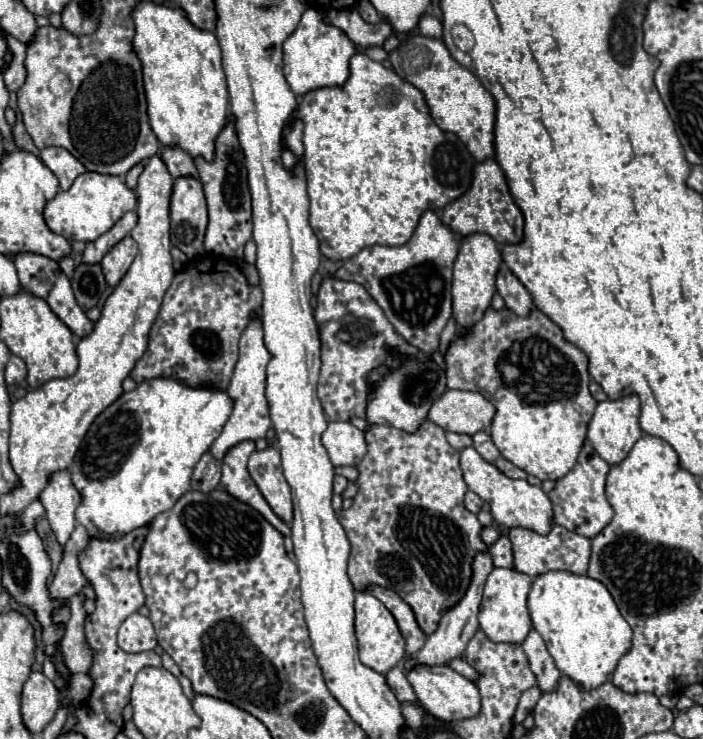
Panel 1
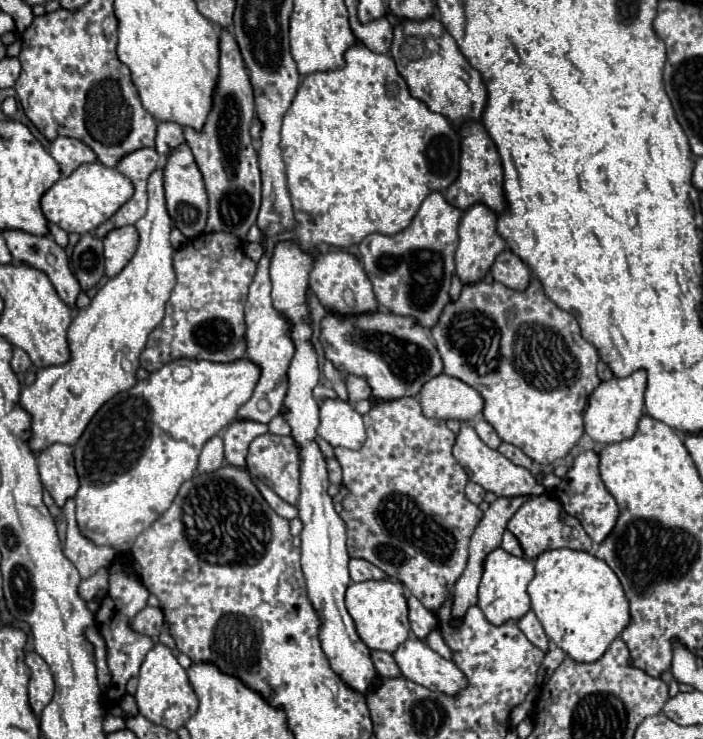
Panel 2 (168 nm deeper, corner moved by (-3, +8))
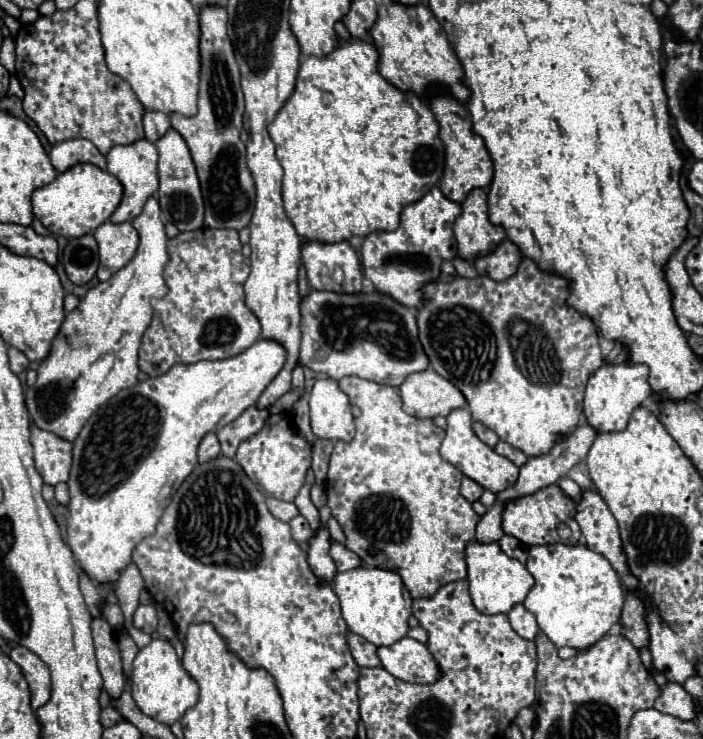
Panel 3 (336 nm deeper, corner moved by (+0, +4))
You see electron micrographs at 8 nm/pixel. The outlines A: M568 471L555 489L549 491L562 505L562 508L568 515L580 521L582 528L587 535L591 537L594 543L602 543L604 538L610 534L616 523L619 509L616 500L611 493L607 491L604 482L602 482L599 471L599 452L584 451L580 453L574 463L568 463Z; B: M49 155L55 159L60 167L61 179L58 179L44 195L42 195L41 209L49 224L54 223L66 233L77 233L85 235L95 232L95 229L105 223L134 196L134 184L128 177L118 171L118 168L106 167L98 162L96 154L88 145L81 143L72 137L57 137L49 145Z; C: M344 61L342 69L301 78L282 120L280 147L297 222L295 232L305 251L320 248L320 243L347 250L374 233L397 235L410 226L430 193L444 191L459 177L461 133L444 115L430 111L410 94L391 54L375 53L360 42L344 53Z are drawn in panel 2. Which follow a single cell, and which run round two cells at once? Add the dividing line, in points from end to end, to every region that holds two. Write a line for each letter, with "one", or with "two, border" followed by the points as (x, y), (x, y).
A: one
B: two, border (97, 160), (80, 164), (68, 175), (61, 176)
C: one

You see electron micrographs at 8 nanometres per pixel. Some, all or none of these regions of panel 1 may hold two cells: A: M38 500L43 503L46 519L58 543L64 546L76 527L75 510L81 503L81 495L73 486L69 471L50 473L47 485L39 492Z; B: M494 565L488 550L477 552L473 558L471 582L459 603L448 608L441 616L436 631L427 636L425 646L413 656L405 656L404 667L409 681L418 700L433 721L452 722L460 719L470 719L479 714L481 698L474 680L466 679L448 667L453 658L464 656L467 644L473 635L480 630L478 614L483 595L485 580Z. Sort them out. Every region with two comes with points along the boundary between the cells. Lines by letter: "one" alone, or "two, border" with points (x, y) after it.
A: one
B: two, border (447, 665), (417, 663), (405, 669)

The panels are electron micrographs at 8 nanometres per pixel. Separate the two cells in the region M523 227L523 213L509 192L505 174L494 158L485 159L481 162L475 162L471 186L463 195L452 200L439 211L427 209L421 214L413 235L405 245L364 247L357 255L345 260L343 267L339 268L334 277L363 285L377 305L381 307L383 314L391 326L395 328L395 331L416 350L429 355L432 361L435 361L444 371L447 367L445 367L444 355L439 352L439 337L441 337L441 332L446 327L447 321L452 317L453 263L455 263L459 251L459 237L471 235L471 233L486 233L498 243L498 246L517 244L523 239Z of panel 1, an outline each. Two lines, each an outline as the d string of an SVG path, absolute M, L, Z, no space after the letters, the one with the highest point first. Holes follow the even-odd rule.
M494 158L475 162L472 171L471 186L468 190L439 210L443 224L448 225L458 236L471 233L486 233L498 246L517 244L523 239L524 217L515 204L507 178Z
M427 209L421 214L413 235L405 245L364 247L357 255L345 260L343 267L339 268L334 277L363 285L377 305L381 307L395 331L416 350L429 355L432 361L435 361L444 371L447 367L445 367L444 355L439 352L439 337L447 321L452 317L453 263L457 259L459 246L458 234L441 222L439 211Z

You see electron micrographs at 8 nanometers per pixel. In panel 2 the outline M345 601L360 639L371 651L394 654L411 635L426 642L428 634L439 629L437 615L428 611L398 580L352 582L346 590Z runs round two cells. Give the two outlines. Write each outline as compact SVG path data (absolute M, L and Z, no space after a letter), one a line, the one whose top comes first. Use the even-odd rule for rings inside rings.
M398 580L350 583L346 590L346 607L354 620L356 631L371 651L394 651L410 638L408 607L405 588Z
M405 592L408 607L408 620L411 634L420 641L426 642L426 637L434 629L439 629L439 619L435 613L428 611L414 595Z

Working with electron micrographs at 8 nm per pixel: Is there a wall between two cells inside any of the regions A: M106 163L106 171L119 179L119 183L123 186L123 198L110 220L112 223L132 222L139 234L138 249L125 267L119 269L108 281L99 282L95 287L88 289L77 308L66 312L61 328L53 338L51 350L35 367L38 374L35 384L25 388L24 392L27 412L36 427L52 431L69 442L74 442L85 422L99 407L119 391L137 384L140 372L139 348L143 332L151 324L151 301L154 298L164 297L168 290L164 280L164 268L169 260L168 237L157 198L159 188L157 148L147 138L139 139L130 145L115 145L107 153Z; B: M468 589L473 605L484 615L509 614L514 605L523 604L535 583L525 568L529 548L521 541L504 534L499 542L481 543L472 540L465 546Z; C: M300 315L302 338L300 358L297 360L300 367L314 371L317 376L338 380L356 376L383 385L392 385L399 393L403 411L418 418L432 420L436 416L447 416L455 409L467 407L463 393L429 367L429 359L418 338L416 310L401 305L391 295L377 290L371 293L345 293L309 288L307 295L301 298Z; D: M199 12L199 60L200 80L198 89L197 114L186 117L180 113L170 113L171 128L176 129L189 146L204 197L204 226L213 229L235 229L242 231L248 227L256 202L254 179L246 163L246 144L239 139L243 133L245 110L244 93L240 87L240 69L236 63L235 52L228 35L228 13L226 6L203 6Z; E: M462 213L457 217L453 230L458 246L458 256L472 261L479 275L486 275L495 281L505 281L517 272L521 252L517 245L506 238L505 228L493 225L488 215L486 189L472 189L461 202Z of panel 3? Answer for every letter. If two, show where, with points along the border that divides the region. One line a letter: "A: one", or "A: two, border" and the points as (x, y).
A: two, border (156, 195), (151, 195), (146, 200), (142, 209), (132, 221)
B: two, border (498, 542), (500, 548), (508, 556), (516, 558), (524, 564)
C: two, border (428, 367), (424, 370), (411, 372), (395, 387)
D: one
E: two, border (506, 238), (491, 252), (471, 260)

